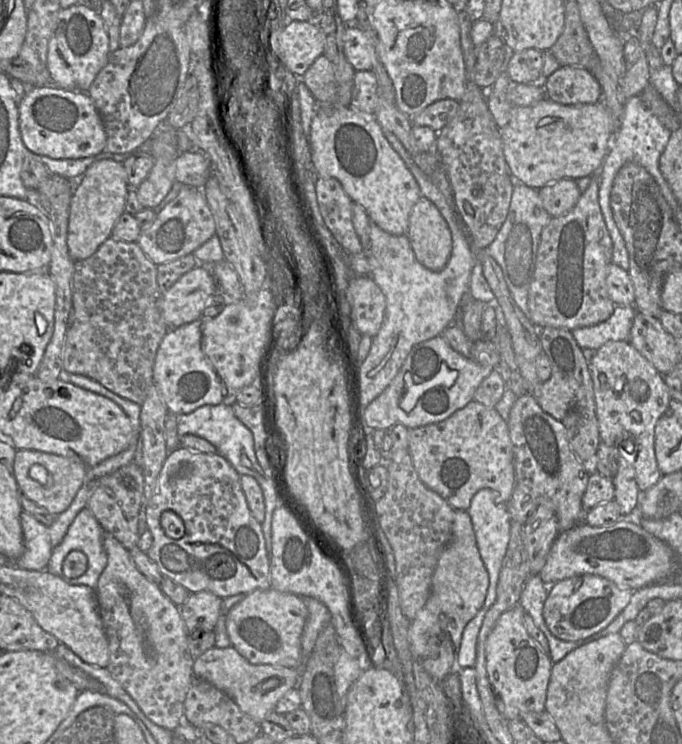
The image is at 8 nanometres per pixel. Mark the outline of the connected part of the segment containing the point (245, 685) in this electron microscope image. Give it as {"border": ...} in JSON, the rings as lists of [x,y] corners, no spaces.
{"border":[[[233,646],[208,649],[194,660],[193,675],[208,681],[229,695],[239,708],[257,723],[274,711],[282,696],[297,688],[300,675],[297,669],[269,664],[251,664]]]}

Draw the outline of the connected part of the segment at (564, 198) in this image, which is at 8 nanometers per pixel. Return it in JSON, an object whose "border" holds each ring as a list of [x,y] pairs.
{"border":[[[560,179],[539,189],[538,193],[552,218],[569,212],[581,196],[574,179]]]}

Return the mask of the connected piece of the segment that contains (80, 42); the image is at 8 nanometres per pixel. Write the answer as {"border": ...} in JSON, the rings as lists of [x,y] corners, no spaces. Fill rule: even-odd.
{"border":[[[85,2],[60,9],[48,44],[47,69],[52,84],[61,88],[87,92],[109,59],[109,38],[99,10]]]}

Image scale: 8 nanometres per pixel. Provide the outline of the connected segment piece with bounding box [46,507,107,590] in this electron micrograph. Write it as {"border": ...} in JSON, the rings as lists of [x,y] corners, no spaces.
{"border":[[[84,507],[69,526],[62,542],[53,548],[46,571],[62,576],[62,563],[72,550],[79,550],[87,557],[87,569],[77,578],[65,579],[73,585],[87,585],[95,590],[98,578],[107,564],[107,554],[103,548],[105,530]]]}

